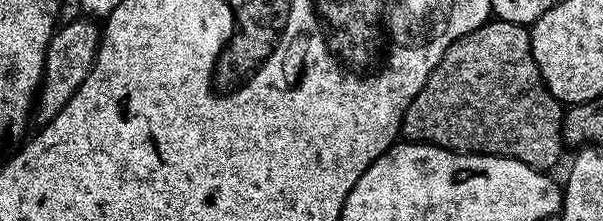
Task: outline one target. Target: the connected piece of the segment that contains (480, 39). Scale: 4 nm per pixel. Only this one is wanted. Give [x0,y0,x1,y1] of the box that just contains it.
[402,20,566,172]

